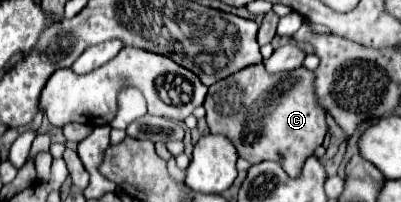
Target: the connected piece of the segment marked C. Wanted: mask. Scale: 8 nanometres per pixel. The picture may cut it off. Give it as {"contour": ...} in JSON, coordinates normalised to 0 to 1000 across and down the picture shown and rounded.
{"contour":[[[658,312],[599,342],[519,431],[509,540],[524,658],[564,668],[603,787],[628,817],[688,797],[723,876],[748,866],[758,797],[818,658],[813,559],[788,510],[783,351],[763,332],[718,361],[668,361]]]}

